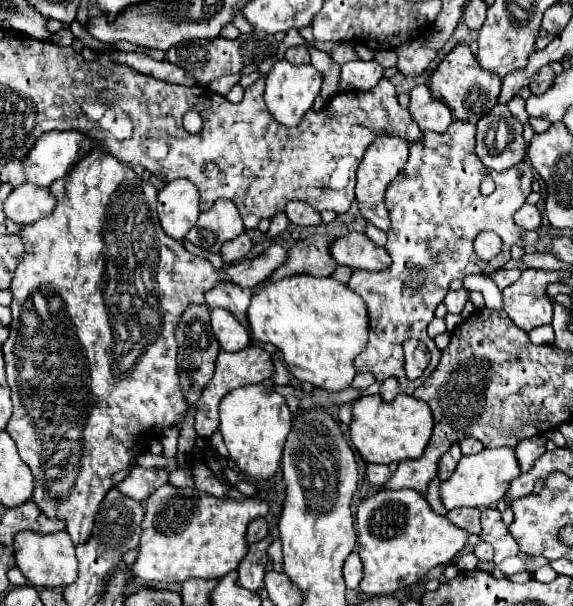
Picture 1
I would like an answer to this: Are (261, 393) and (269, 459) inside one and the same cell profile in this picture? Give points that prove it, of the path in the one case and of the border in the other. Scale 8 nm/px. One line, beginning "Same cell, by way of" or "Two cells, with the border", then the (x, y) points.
Same cell, by way of (247, 420), (261, 447)

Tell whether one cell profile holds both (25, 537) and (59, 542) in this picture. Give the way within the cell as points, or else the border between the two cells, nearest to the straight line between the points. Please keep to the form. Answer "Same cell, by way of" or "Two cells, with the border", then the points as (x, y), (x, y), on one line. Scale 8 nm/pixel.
Same cell, by way of (42, 541)

